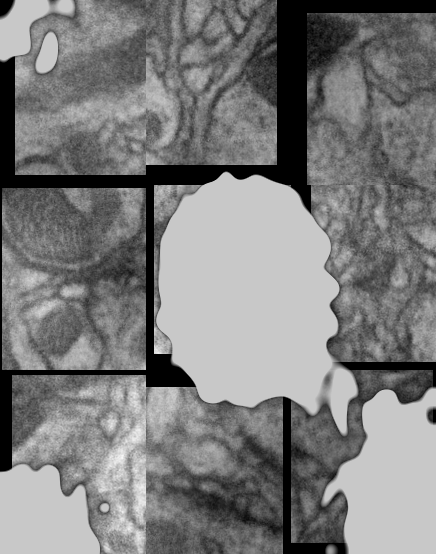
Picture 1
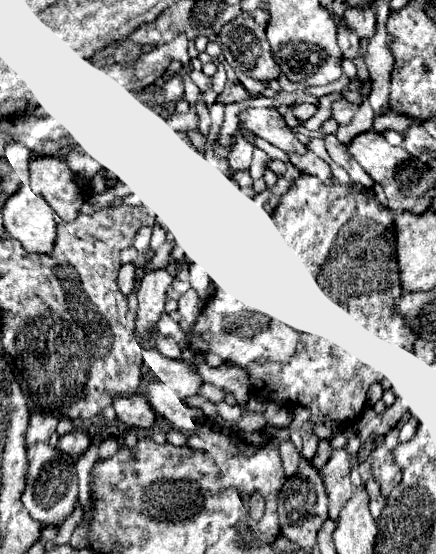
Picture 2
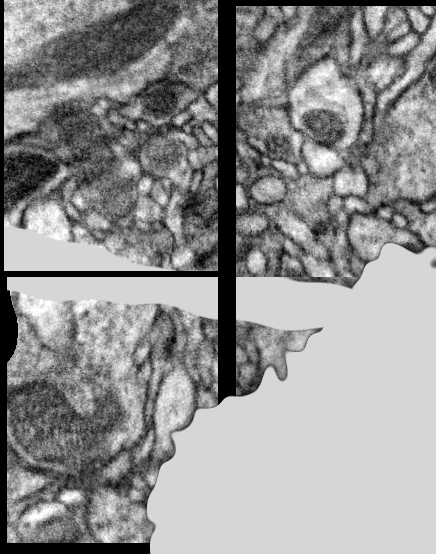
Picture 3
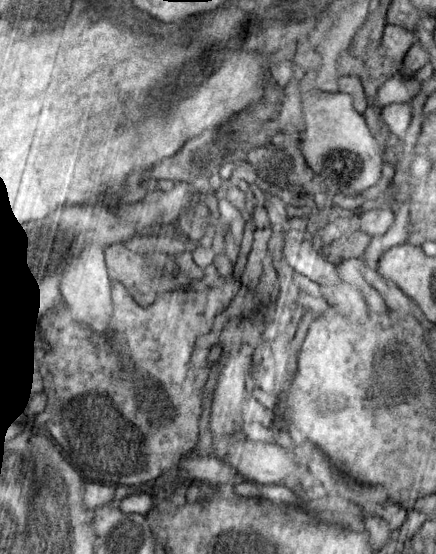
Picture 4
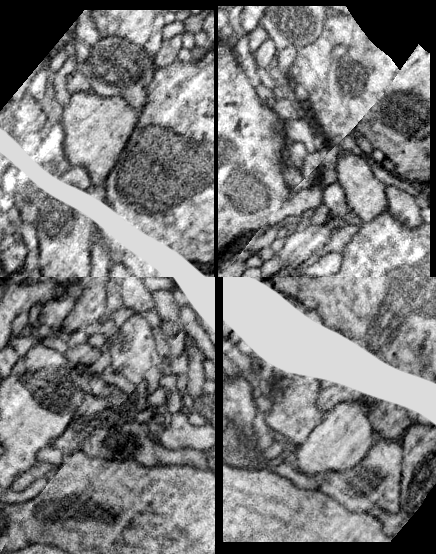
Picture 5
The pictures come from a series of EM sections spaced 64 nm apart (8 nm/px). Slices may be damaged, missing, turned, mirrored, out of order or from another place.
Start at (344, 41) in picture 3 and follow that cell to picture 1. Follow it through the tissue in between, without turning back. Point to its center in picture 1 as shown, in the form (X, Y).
(154, 45)

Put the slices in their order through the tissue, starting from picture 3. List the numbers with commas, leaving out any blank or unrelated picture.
3, 1, 4, 2, 5

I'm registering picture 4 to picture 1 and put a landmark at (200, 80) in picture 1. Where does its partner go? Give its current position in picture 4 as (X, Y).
(401, 117)

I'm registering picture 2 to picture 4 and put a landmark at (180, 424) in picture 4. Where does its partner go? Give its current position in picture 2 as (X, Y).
(123, 365)

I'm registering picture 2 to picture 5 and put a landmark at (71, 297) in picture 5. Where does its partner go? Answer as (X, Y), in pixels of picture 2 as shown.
(346, 127)

